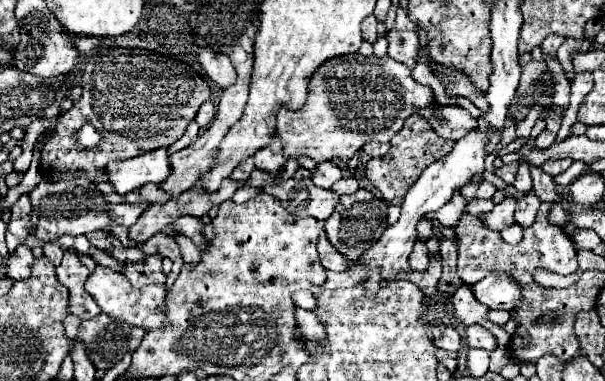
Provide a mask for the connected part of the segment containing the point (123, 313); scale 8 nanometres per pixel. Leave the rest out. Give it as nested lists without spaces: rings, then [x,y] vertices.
[[[97,266],[89,274],[85,288],[95,298],[95,302],[99,304],[99,308],[105,314],[111,314],[115,318],[123,318],[131,326],[139,326],[145,332],[159,330],[165,322],[165,316],[167,316],[167,312],[165,312],[165,296],[167,296],[165,284],[149,284],[149,286],[137,290],[137,288],[133,288],[131,284],[127,284],[123,280],[121,272],[115,272],[115,270],[105,268],[105,266]]]

